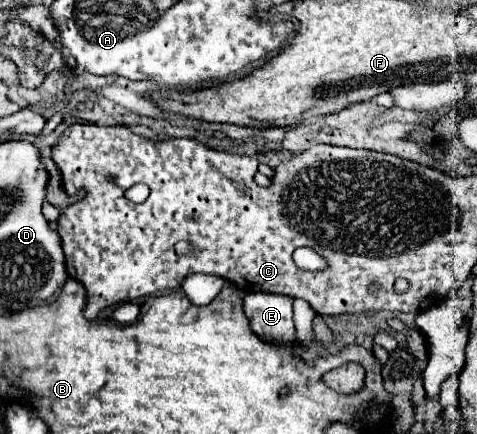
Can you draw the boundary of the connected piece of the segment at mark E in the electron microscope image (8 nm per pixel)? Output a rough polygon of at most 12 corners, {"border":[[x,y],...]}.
{"border":[[247,292],[249,328],[267,342],[293,344],[293,298]]}

